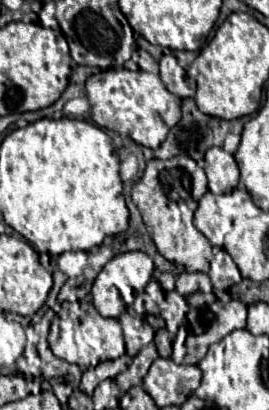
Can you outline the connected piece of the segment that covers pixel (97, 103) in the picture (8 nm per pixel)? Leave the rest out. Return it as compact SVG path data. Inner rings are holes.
M125 67L108 68L104 72L92 74L86 80L86 96L90 100L93 123L100 128L114 131L122 137L126 137L126 134L128 134L134 142L138 142L146 148L152 148L152 150L162 144L168 130L174 124L178 124L178 120L180 120L180 98L166 90L166 86L162 84L158 74L148 74L148 72L142 72L142 70L130 72Z

